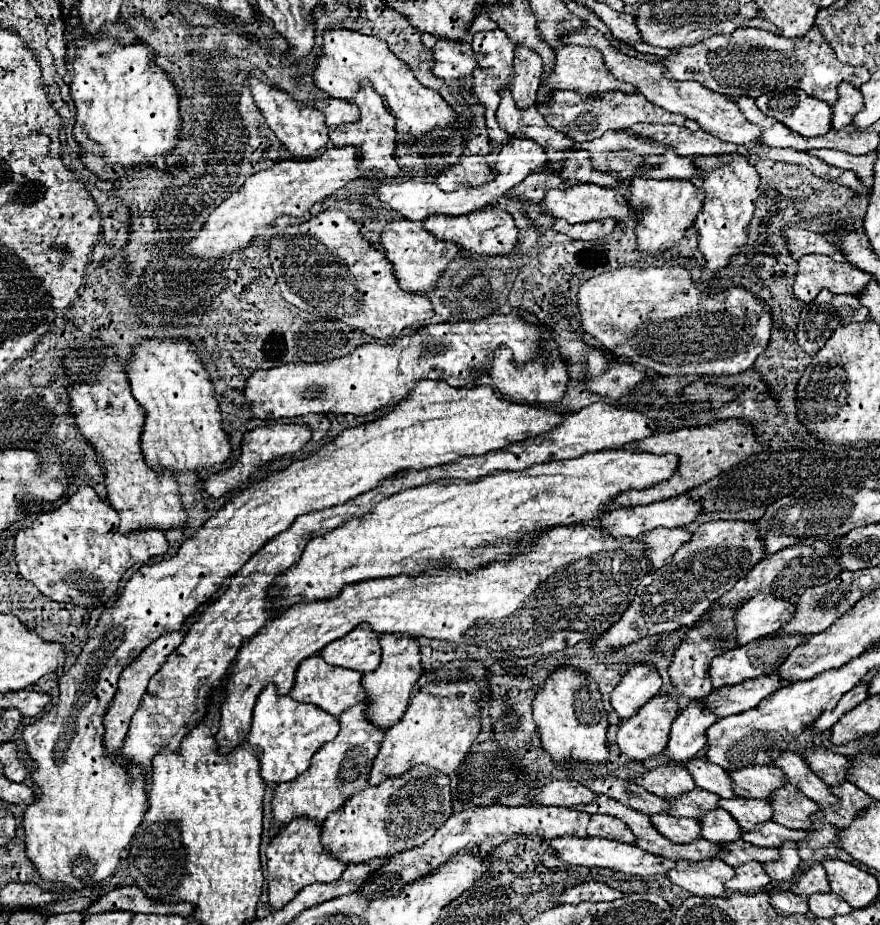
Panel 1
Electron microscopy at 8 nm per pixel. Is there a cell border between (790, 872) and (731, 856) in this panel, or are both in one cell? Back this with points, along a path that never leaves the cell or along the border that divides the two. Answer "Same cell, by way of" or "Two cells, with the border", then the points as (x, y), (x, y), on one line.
Two cells, with the border (763, 864), (779, 859), (780, 854), (778, 848)

